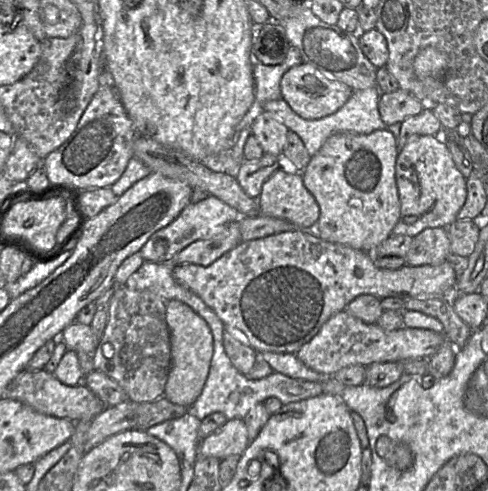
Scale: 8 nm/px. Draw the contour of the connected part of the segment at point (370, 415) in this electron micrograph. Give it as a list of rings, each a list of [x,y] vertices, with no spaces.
[[[403,373],[397,381],[384,388],[375,388],[365,384],[345,387],[340,396],[345,404],[348,406],[350,411],[358,413],[363,419],[367,431],[372,459],[373,453],[376,453],[375,447],[379,437],[382,435],[388,436],[387,426],[389,422],[386,419],[388,400],[397,389],[399,389],[404,383],[411,380],[413,376],[414,375]]]

